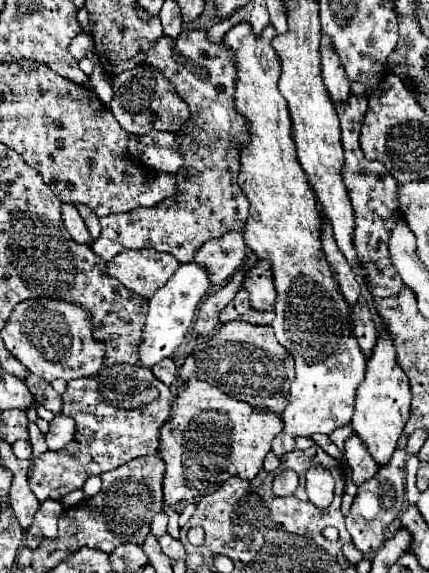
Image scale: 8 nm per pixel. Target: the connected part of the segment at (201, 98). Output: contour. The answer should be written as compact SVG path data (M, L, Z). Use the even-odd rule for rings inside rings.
M203 30L181 34L177 40L161 36L149 48L145 66L159 68L173 84L175 92L189 106L189 120L181 132L171 134L165 142L165 132L149 132L135 136L141 144L159 144L177 148L183 156L183 166L177 170L177 194L157 202L153 208L135 208L127 214L111 214L99 218L101 236L93 244L93 252L109 262L123 250L153 248L157 252L173 254L181 264L191 262L195 252L213 238L225 232L243 230L249 200L237 188L239 150L247 144L247 122L233 108L235 92L235 64L233 54L223 44L211 44ZM163 222L163 224L161 224Z

